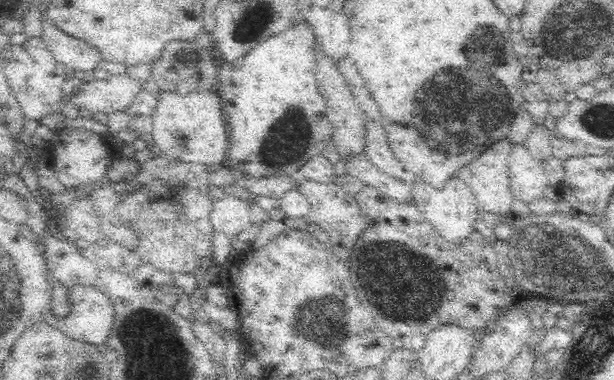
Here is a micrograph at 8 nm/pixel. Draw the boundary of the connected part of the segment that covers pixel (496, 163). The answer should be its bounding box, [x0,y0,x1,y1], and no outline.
[456,137,515,215]

